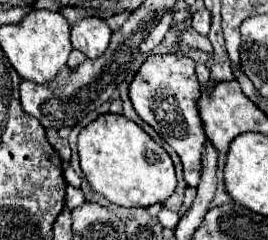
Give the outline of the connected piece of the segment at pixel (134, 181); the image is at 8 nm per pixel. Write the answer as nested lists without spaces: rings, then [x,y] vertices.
[[[101,114],[79,134],[81,170],[91,188],[119,206],[163,204],[177,188],[177,178],[169,154],[151,136],[125,116]]]

